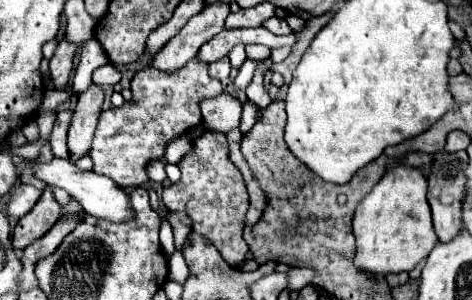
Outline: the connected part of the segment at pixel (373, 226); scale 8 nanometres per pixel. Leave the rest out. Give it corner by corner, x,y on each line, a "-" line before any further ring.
397,165
389,169
369,195
359,203
353,219
357,239
355,265
371,275
411,271
435,247
431,209
427,203
427,177
417,167

